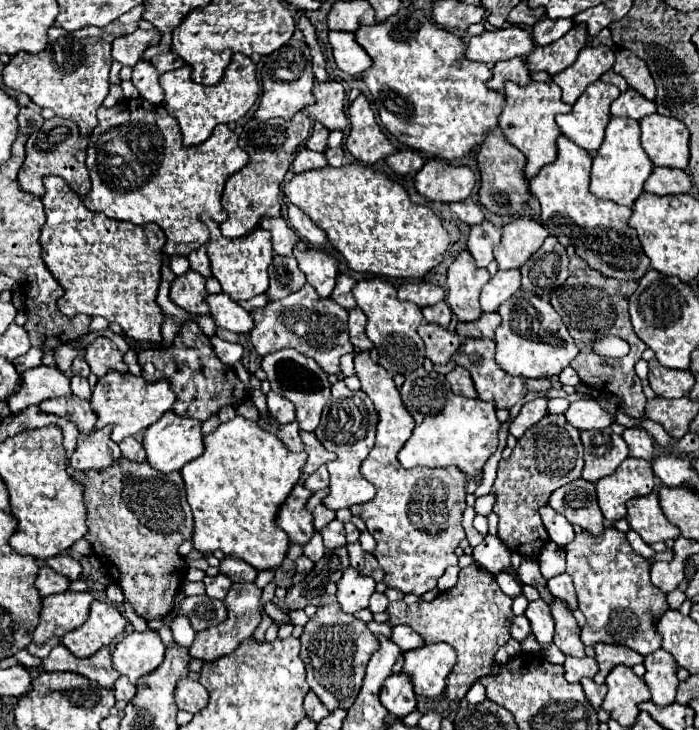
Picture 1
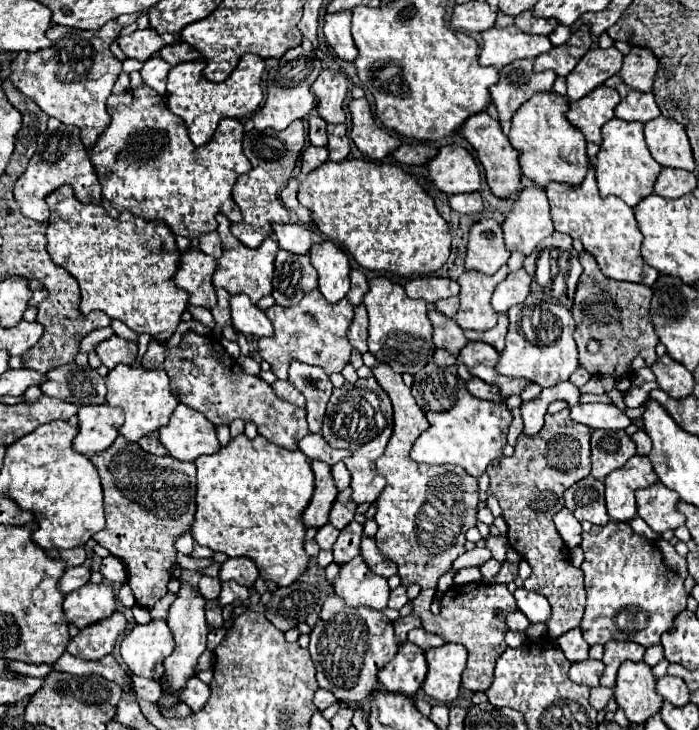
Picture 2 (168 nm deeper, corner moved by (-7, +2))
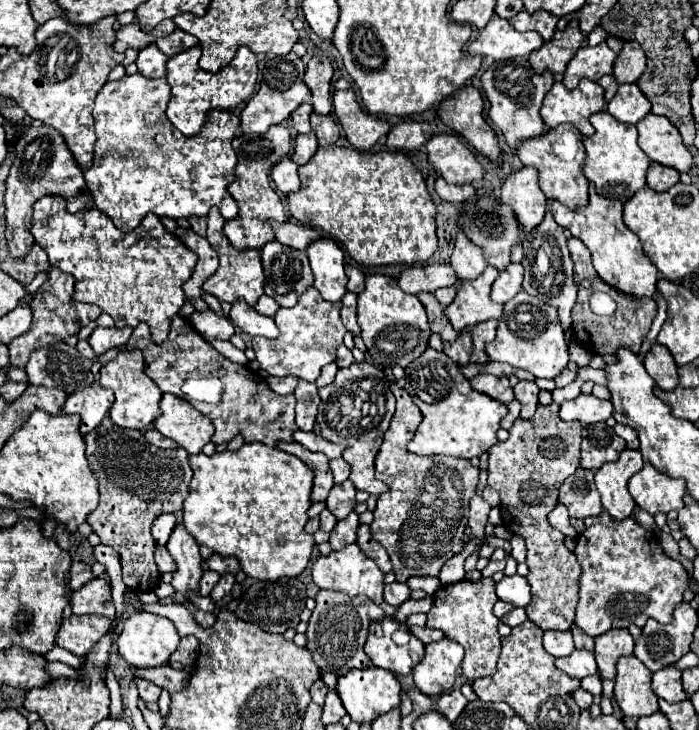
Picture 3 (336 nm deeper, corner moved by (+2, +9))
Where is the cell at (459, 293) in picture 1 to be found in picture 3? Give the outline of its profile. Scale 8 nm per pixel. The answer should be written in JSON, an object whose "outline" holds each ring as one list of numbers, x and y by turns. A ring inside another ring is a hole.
{"outline":[[486,267,484,273,472,283,460,283,456,299,444,309,446,317,450,319,450,325,458,333,464,327,470,327,476,323,482,323,488,319,500,319,504,305,494,303,490,299,490,289,496,277,498,277,498,271,494,267]]}

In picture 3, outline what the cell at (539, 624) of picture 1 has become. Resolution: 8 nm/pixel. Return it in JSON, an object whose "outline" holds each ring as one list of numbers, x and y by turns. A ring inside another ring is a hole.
{"outline":[[504,575,504,579,496,583,496,595,498,599,512,603,514,607,526,607,530,603,528,583,520,575,512,575,512,577]]}

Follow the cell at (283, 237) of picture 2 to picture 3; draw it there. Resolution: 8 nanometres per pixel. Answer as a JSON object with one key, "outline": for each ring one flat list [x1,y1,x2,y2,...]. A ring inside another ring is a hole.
{"outline":[[290,221,286,223,272,223,272,229,276,233,276,241,282,245,288,245,292,249,308,249,308,245,316,239,320,239,320,233,312,227,294,225]]}

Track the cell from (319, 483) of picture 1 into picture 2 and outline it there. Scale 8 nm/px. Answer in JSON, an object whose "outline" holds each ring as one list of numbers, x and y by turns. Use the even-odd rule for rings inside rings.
{"outline":[[337,462,335,466,331,466,331,474,333,474,333,480,335,480,337,490,345,490,349,486,351,476,349,476,349,472,347,472,347,468,345,468,343,462]]}

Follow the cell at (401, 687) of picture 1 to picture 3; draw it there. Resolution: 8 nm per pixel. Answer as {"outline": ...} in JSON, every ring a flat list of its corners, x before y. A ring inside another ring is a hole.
{"outline":[[382,619,382,633,376,633,376,623,370,625,370,633,366,639,366,655,372,659,376,667,388,669,394,675,408,675,416,663,424,657,424,643,416,637,410,637,406,645,396,645,392,641,392,633,402,629,402,623,394,619]]}

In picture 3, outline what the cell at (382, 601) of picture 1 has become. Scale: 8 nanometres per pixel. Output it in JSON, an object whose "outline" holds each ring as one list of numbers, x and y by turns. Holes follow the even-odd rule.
{"outline":[[394,581,394,583,384,587,384,601,388,605,396,605,398,607,398,605,402,605,408,599,410,599,410,587,406,583,400,585,398,581]]}

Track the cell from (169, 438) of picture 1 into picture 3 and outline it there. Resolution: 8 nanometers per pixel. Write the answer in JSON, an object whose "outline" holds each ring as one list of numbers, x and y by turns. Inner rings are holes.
{"outline":[[164,393,160,399,162,415,154,421,154,427,168,439,174,439,188,453,200,453,212,439,214,425,208,417,196,411,188,401]]}

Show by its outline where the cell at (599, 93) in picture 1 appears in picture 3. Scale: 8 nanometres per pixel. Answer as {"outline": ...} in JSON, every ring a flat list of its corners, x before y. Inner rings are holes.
{"outline":[[582,79,572,91,562,83,554,83,540,113,548,129,558,127,560,123,572,123,584,137,588,137,594,133,594,127,588,121,590,115,604,107,604,89,590,79]]}

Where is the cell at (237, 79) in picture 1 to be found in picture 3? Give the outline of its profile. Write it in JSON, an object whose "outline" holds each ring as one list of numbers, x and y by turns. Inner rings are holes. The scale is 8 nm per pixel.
{"outline":[[196,46,188,51,182,51,176,57,170,57,170,61,168,61,166,79,168,79,168,85,172,87,172,99,168,103,166,115,168,115,170,123,184,135,200,133,208,109,216,109,216,107,234,109,240,103,248,101,254,93,254,85,256,85,256,77,258,77,256,55,248,47,240,47,236,57,232,59,232,63,226,65,224,69,220,69,218,73,202,71,198,67,201,56,201,47]]}

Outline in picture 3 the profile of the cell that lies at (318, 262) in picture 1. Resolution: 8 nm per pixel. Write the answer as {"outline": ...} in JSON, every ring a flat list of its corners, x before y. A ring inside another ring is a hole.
{"outline":[[318,239,308,247,314,287,326,301,342,301,346,295,348,275,344,271,344,253,332,239]]}

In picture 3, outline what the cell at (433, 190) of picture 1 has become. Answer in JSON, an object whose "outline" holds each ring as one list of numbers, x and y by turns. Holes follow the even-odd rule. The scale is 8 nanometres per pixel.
{"outline":[[432,135,426,143,428,159,434,169,454,185,472,183,476,189,482,187,484,169,476,155,456,135]]}

